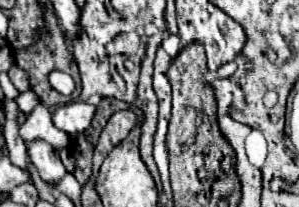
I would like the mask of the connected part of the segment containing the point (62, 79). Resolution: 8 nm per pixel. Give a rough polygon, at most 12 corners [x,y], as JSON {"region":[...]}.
{"region":[[49,74],[49,82],[59,94],[69,96],[75,88],[69,74]]}

